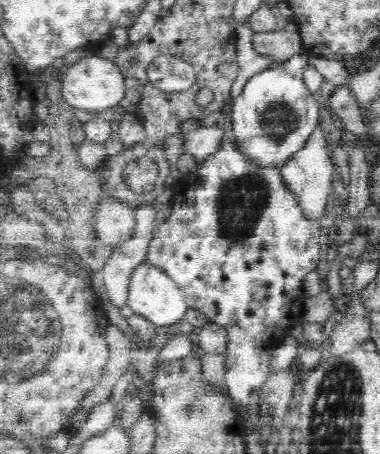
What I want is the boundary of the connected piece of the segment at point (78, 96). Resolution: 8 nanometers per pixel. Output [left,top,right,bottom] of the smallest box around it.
[62,56,126,113]

